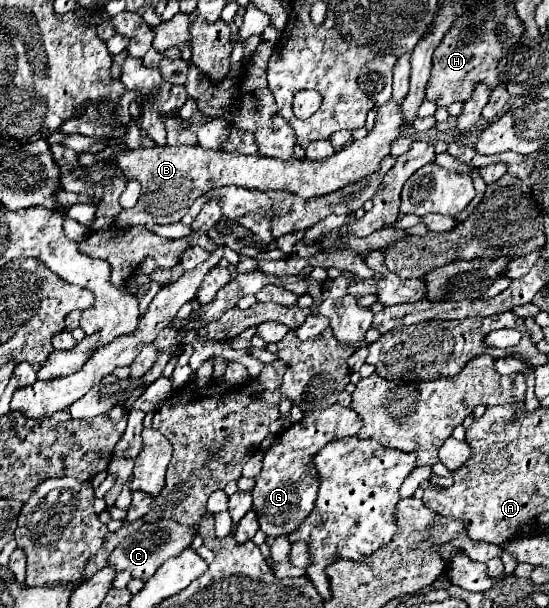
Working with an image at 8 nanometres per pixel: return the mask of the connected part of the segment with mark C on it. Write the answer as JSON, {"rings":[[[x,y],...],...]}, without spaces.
{"rings":[[[157,520],[157,522],[145,522],[137,532],[129,534],[109,556],[109,564],[113,564],[117,568],[113,586],[115,588],[125,588],[129,580],[133,578],[141,578],[141,580],[149,580],[149,576],[153,576],[153,572],[167,560],[173,556],[179,556],[185,548],[191,546],[193,538],[195,538],[197,530],[195,526],[187,526],[187,524],[179,524],[175,520]]]}

